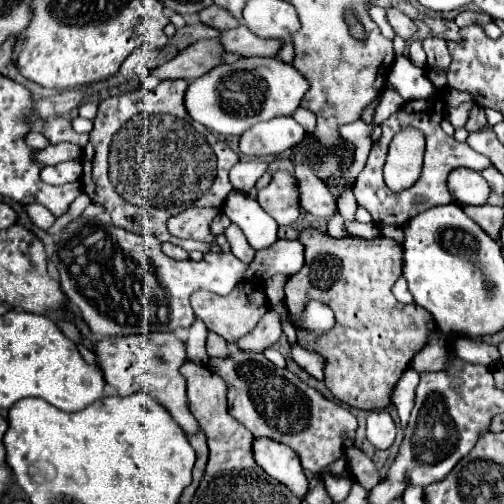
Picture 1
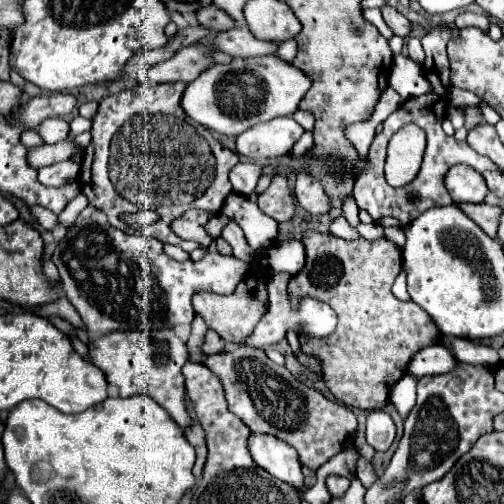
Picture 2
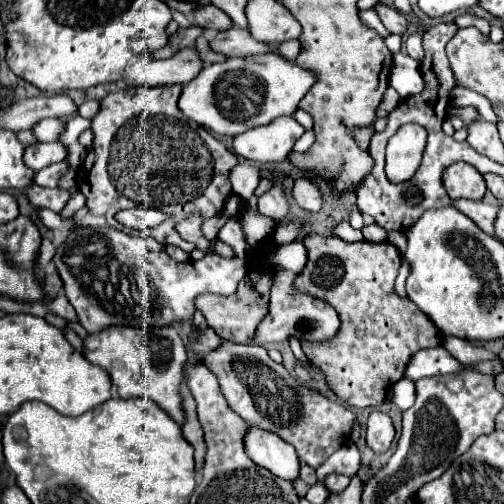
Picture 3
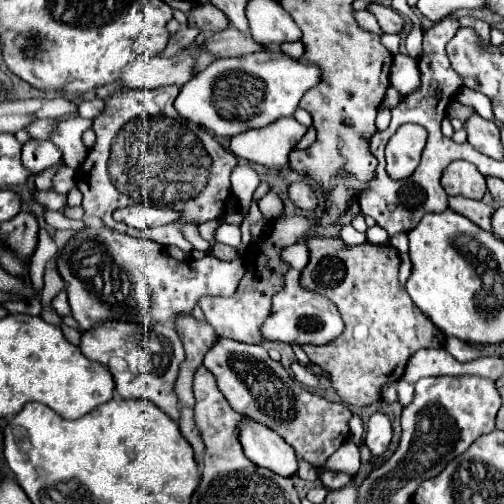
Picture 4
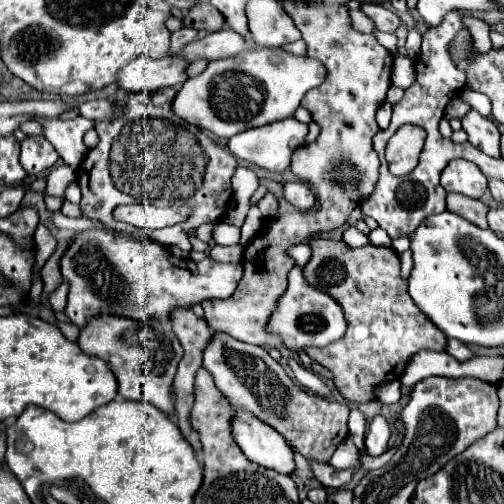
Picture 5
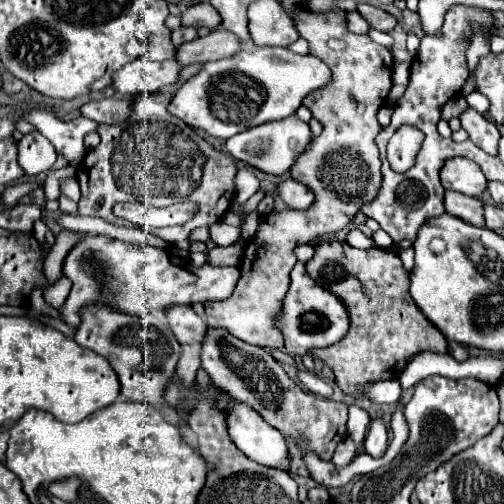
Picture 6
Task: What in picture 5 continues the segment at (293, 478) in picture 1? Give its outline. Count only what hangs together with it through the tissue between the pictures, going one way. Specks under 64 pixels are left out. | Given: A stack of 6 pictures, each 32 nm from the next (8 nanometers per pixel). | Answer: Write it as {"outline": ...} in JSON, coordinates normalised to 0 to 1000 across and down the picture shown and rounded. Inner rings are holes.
{"outline":[[[480,810],[460,829],[460,865],[492,913],[560,940],[583,933],[583,905],[563,865]]]}

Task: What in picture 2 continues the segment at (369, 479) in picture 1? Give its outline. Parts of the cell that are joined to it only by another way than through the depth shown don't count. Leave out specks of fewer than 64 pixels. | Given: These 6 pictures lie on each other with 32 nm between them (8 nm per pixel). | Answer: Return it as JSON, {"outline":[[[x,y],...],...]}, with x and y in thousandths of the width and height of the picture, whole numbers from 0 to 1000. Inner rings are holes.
{"outline":[[[714,909],[714,913],[710,913],[706,944],[718,952],[718,960],[722,960],[722,964],[734,964],[734,960],[746,952],[746,940],[742,940],[738,925],[734,925],[734,921],[730,921],[722,909]]]}

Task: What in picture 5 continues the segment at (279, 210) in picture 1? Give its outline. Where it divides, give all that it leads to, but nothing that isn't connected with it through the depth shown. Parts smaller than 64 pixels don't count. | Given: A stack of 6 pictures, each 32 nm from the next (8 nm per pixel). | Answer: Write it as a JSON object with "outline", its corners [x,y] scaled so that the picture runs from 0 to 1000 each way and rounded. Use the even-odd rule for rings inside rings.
{"outline":[[[534,381],[512,401],[510,409],[522,433],[538,433],[546,429],[552,419],[552,401],[548,401],[548,393],[540,389],[540,383]]]}

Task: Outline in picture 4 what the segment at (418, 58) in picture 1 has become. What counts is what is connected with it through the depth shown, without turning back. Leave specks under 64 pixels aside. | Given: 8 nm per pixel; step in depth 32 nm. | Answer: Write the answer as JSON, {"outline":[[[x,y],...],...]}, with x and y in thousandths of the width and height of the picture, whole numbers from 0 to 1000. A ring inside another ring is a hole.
{"outline":[[[821,52],[806,75],[806,99],[810,111],[817,115],[833,115],[837,111],[837,60],[829,52]]]}

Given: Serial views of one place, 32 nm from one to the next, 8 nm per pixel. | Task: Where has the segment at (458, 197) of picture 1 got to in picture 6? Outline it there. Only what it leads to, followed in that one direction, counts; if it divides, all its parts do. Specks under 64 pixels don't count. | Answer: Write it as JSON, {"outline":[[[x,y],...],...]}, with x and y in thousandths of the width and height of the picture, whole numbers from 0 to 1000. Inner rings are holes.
{"outline":[[[921,313],[885,317],[881,333],[873,333],[873,357],[885,377],[917,381],[925,389],[952,389],[968,365],[960,345],[952,341],[952,329]]]}

